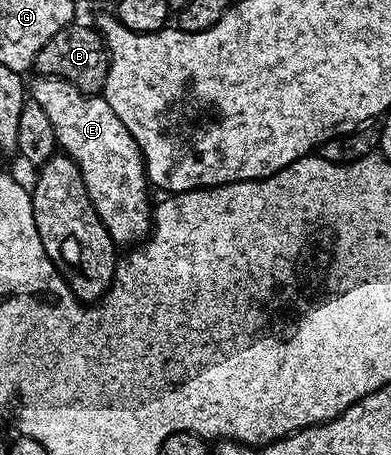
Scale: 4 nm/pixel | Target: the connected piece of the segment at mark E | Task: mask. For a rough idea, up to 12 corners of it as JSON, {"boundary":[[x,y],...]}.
{"boundary":[[41,76],[31,99],[114,244],[151,227],[139,146],[104,95]]}

